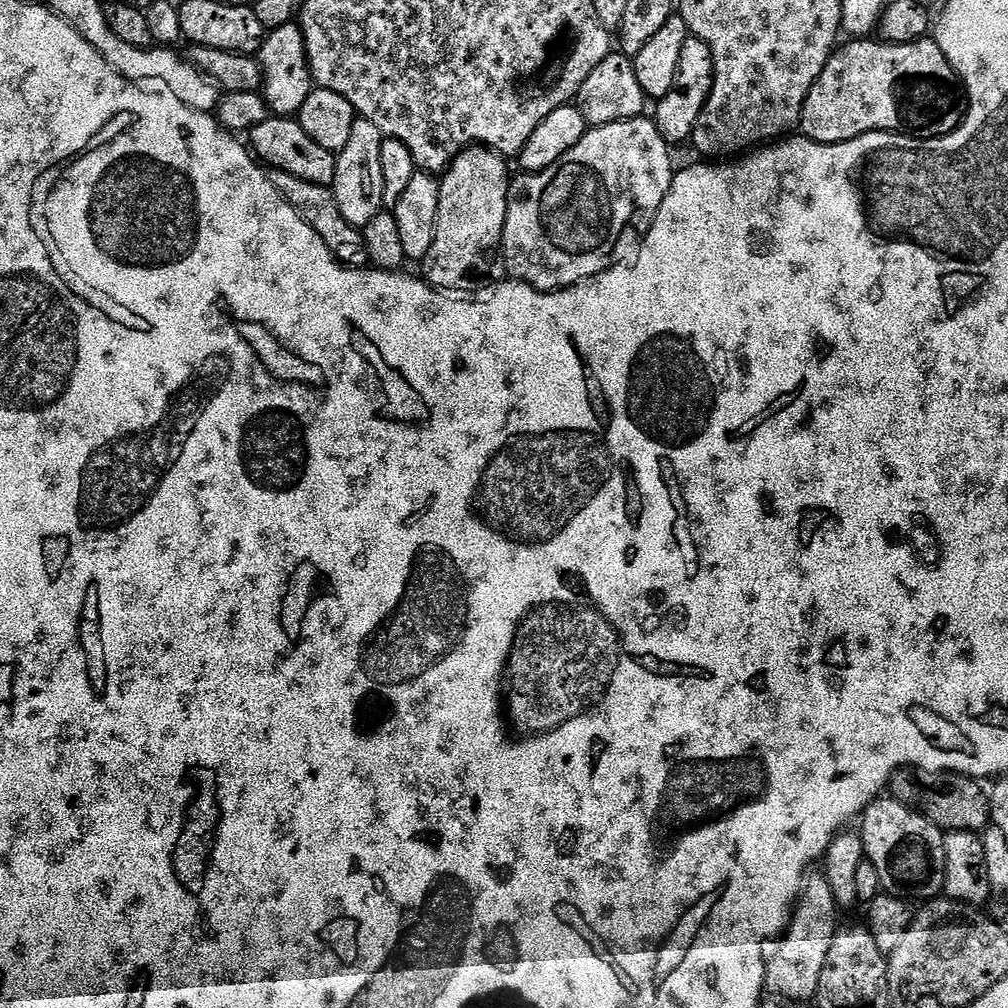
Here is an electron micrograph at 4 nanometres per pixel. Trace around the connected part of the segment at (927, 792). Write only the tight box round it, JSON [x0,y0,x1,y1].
[891,768,992,833]

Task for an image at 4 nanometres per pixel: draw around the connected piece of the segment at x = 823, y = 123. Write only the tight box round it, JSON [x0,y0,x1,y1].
[798,38,968,144]

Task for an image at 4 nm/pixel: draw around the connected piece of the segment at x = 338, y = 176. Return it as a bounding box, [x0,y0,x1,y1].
[330,118,385,230]

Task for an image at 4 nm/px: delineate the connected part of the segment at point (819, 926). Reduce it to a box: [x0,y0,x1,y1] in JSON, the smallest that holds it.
[764,874,838,1001]

